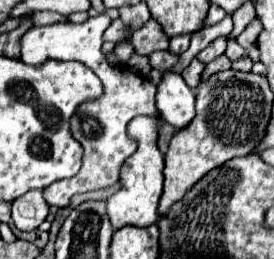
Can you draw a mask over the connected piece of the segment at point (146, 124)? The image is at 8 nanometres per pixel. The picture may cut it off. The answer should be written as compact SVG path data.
M134 118L128 126L128 132L132 138L138 140L138 150L128 158L128 162L122 166L120 182L122 188L106 200L106 212L110 218L112 230L120 230L122 226L138 226L146 228L158 220L156 206L162 194L162 170L164 170L164 156L158 150L158 132L160 132L162 120L160 118Z

